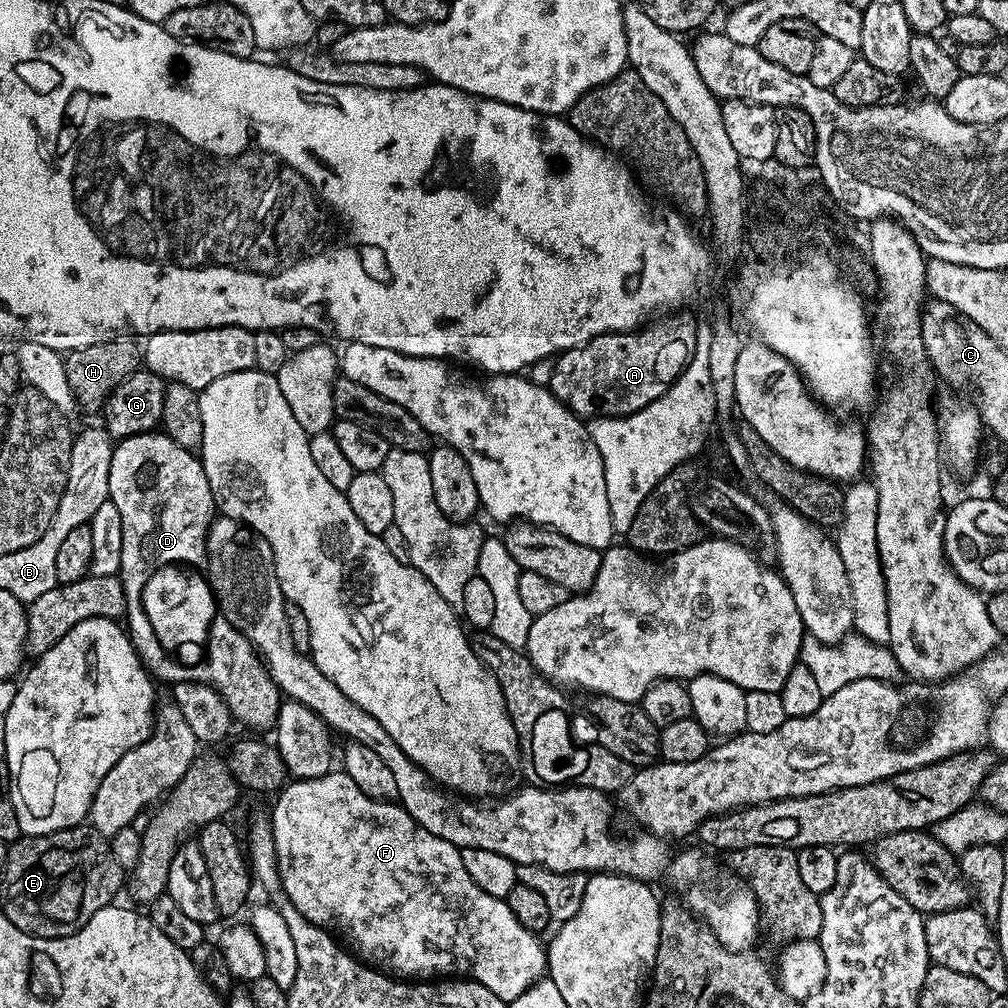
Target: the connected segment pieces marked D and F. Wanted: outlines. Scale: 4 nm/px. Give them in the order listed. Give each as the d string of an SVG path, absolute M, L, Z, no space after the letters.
M153 430L143 432L137 436L131 436L125 440L119 441L112 449L112 461L110 462L110 490L108 498L118 506L118 514L122 514L122 562L120 563L119 577L125 588L125 600L127 604L126 623L127 631L132 638L132 644L136 648L141 660L144 661L145 668L157 681L168 680L169 685L178 682L202 682L211 684L220 696L230 706L233 721L245 724L248 728L268 728L271 729L276 722L276 715L280 713L282 703L282 693L280 687L272 680L272 676L264 666L257 651L252 643L229 620L221 616L220 609L216 607L216 597L212 595L212 588L208 585L205 573L202 569L206 564L206 553L204 542L208 539L208 528L211 526L218 509L212 491L210 482L206 482L204 465L189 449L178 446L169 436L164 435L163 431Z
M333 770L322 778L313 780L292 780L285 783L275 797L276 805L270 811L272 822L272 837L274 838L274 850L276 851L276 865L280 875L280 887L289 902L310 921L311 924L318 924L322 928L336 930L340 927L348 935L347 947L363 963L385 973L395 974L400 978L432 978L435 972L448 972L444 974L455 974L460 978L475 980L476 983L486 986L498 998L511 1002L526 991L531 984L536 983L545 975L548 966L548 953L541 937L535 932L526 930L514 914L510 914L510 906L507 899L491 896L466 874L466 866L462 866L460 849L454 847L450 842L430 834L399 803L387 800L375 800L366 795L358 786L354 786L352 779L342 770Z

